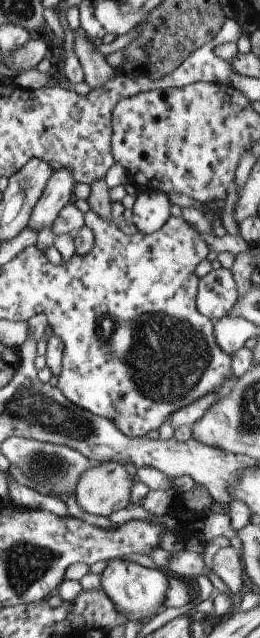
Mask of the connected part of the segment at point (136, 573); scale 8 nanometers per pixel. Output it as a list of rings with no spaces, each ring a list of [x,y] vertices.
[[[117,559],[109,563],[100,575],[100,579],[104,593],[109,597],[116,611],[120,612],[127,622],[153,620],[165,610],[162,608],[166,601],[169,583],[168,577],[163,574],[163,571]]]

